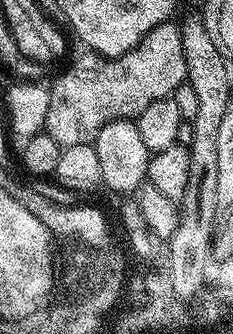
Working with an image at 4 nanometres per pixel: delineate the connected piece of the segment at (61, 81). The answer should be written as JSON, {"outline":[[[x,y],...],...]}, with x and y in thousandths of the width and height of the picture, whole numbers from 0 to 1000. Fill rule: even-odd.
{"outline":[[[738,63],[682,69],[567,150],[502,177],[361,159],[348,177],[318,180],[215,249],[189,392],[232,410],[258,443],[309,428],[395,428],[438,374],[494,356],[579,359],[644,302],[725,293],[803,234],[768,78]]]}

